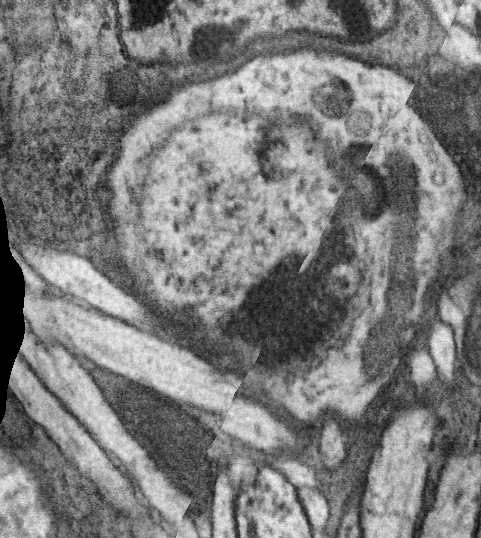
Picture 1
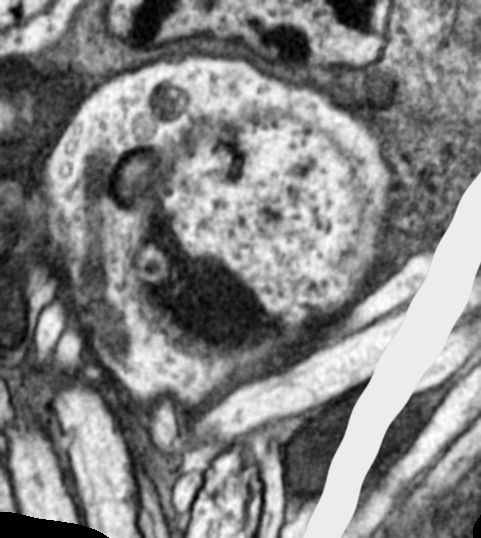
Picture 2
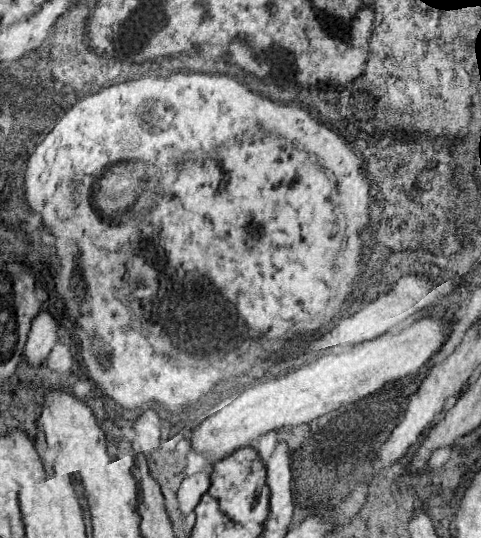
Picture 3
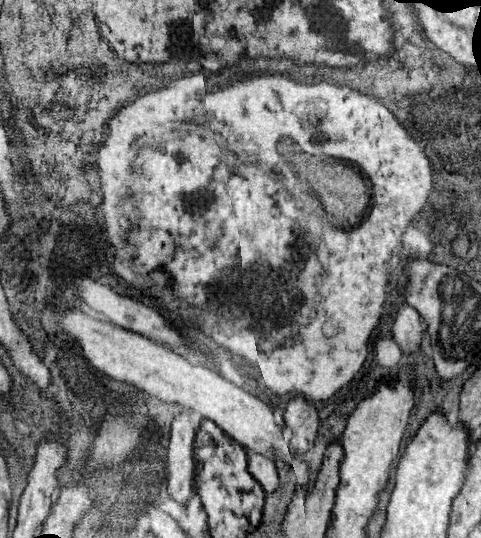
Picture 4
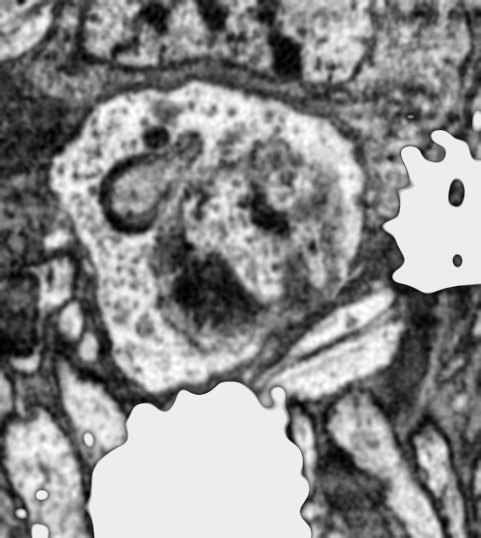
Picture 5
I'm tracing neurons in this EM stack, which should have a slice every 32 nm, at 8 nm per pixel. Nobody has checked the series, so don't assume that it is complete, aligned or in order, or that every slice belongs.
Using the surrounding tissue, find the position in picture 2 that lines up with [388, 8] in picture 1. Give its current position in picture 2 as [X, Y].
[116, 14]

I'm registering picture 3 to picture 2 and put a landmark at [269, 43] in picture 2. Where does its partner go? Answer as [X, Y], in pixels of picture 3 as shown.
[260, 60]

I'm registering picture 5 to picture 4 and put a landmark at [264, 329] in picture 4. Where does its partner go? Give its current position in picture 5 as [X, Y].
[212, 328]

